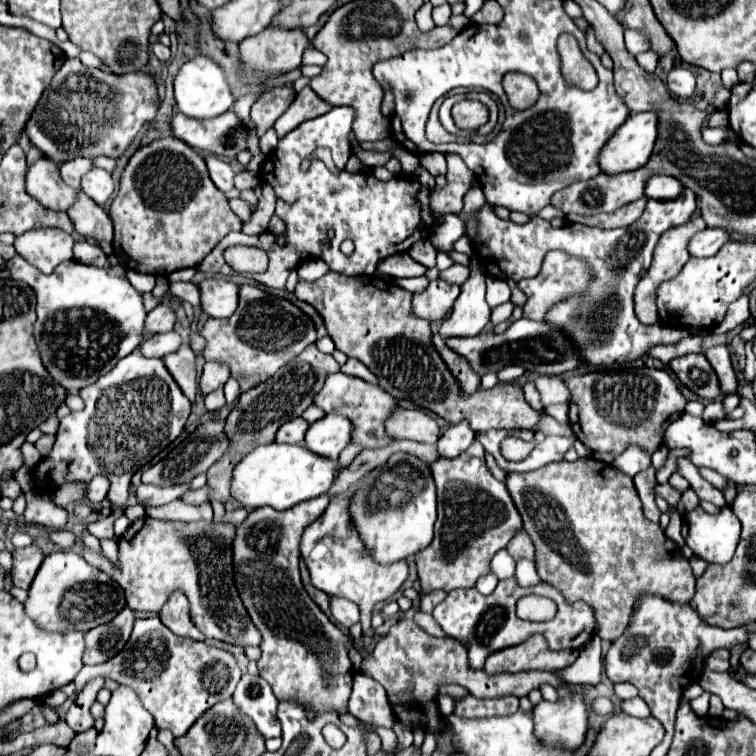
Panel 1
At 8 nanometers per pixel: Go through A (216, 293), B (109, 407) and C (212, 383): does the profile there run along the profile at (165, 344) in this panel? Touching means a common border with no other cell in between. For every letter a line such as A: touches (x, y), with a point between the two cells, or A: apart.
A: apart
B: touches (147, 357)
C: apart

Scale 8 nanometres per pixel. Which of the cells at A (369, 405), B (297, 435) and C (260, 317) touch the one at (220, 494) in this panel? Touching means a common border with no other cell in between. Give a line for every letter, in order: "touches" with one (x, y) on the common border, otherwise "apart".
A: touches (323, 384)
B: touches (283, 424)
C: touches (278, 369)

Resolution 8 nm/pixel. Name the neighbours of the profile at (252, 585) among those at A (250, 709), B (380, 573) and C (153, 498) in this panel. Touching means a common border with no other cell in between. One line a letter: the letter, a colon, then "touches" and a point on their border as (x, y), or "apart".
A: touches (269, 685)
B: touches (311, 523)
C: apart

